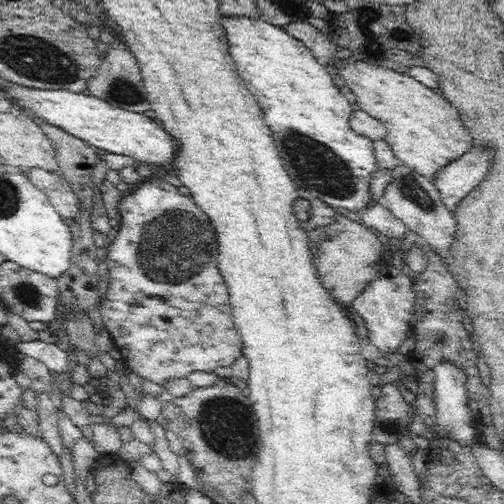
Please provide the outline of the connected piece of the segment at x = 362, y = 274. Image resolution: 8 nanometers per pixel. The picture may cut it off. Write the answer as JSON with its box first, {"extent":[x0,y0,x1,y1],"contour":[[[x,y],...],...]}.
{"extent":[306,213,384,306],"contour":[[[341,213],[335,215],[332,224],[307,230],[306,233],[317,247],[316,251],[313,251],[312,261],[318,269],[322,285],[342,306],[352,304],[368,282],[376,278],[378,260],[384,252],[384,244],[378,238],[378,233],[364,223],[360,224]]]}

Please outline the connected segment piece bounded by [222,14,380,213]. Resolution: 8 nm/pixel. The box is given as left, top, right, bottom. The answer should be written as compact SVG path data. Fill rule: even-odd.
M223 14L222 17L231 57L250 92L262 106L264 120L274 132L274 142L280 150L280 156L284 158L284 167L294 179L294 184L308 190L313 198L322 199L334 208L346 208L355 213L362 212L364 208L380 201L372 199L370 191L370 178L379 168L374 155L373 140L363 137L350 127L349 120L353 113L351 102L335 87L330 73L326 71L327 67L317 61L313 52L302 41L292 37L284 29L272 26L260 18Z

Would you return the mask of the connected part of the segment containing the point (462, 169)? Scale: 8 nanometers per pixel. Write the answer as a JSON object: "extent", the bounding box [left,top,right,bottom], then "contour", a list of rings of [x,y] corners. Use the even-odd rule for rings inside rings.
{"extent":[434,145,495,215],"contour":[[[473,145],[466,154],[453,160],[436,175],[434,186],[440,191],[443,203],[453,215],[458,202],[487,178],[495,153],[490,147]]]}

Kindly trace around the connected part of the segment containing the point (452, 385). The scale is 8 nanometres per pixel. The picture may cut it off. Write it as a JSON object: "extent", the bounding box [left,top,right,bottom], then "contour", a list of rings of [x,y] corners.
{"extent":[434,362,476,446],"contour":[[[442,362],[434,367],[436,422],[437,431],[434,435],[442,439],[450,439],[464,446],[472,446],[476,438],[475,413],[469,401],[466,375],[462,369],[452,363]]]}

